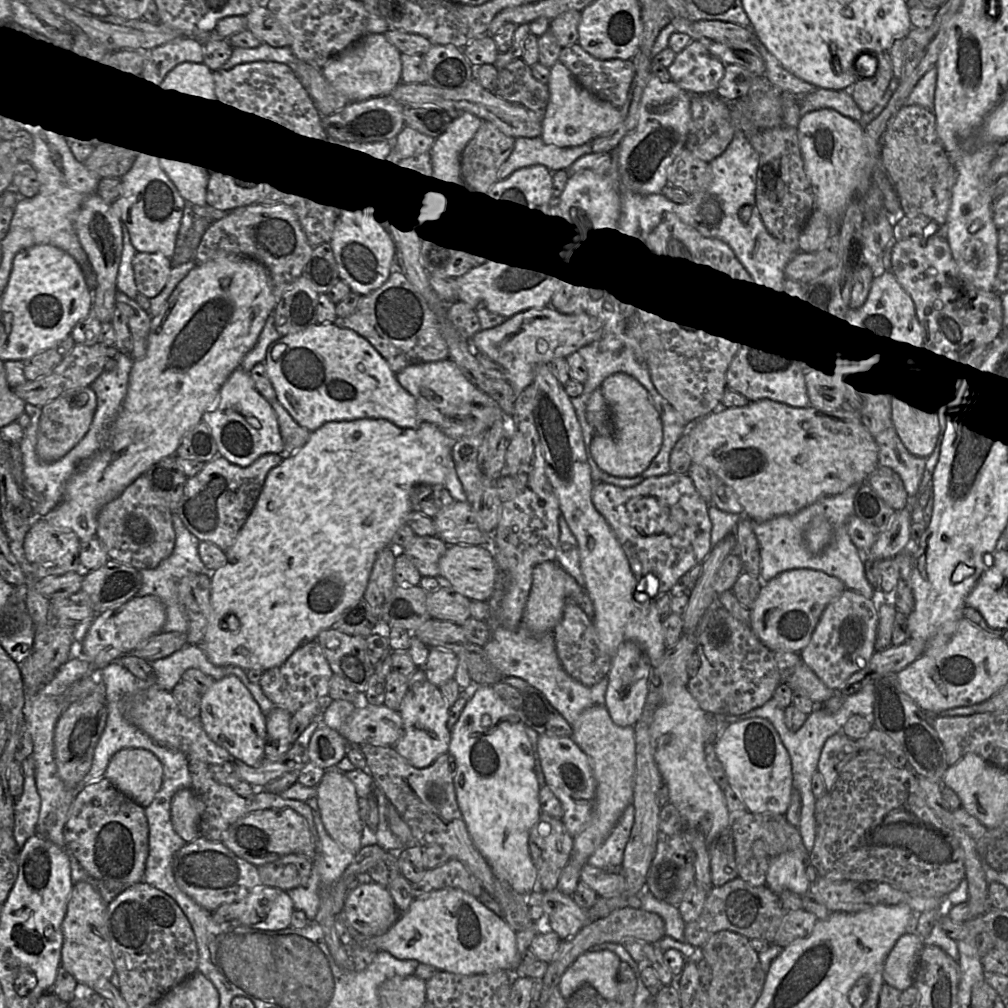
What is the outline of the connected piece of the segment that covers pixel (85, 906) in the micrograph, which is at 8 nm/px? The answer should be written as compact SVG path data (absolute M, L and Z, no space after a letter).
M81 881L73 884L62 923L61 967L78 983L89 987L98 980L110 980L115 972L107 929L107 906L92 883Z

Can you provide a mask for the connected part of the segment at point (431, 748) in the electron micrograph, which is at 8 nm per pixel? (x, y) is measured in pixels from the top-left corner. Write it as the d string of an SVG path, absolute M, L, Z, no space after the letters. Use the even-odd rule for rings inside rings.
M428 680L416 683L407 691L398 711L403 721L404 733L395 743L395 750L415 768L426 768L432 765L440 755L449 751L451 740L451 731L447 727L449 711L448 703L439 687L433 685Z

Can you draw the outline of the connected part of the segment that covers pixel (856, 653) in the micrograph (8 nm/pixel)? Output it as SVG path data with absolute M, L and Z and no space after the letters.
M846 588L841 596L827 605L809 644L800 653L802 661L830 689L839 692L845 681L864 668L875 653L878 631L878 606L885 594L874 590L873 598Z

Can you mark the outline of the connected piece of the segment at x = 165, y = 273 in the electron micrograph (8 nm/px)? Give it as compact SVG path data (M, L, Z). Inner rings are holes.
M137 252L132 261L137 290L149 299L164 288L173 264L161 252Z

